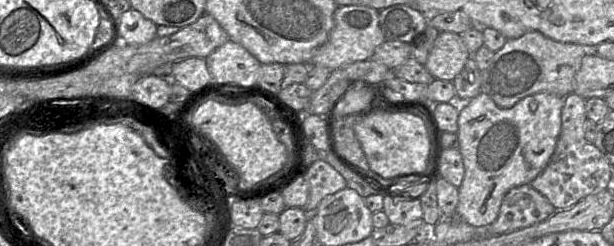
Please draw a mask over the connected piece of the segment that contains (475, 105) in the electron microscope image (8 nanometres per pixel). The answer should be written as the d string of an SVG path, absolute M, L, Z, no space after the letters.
M480 92L467 102L456 103L459 105L457 135L464 164L456 216L459 221L476 227L488 226L498 217L505 194L513 187L530 184L550 162L561 132L564 98L541 92L505 109Z

